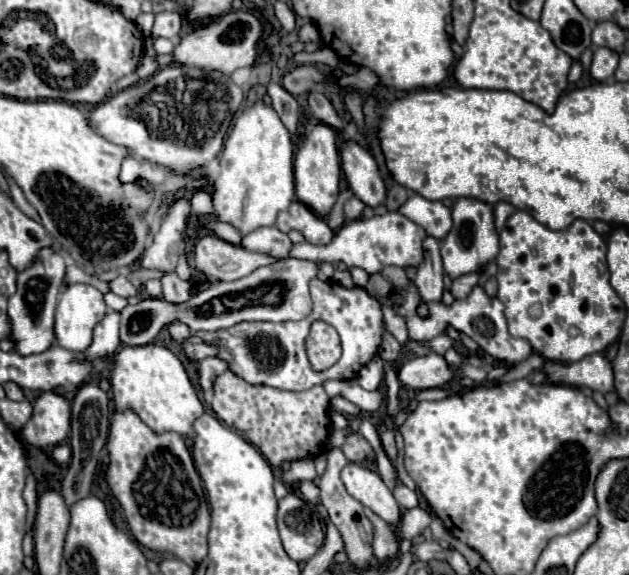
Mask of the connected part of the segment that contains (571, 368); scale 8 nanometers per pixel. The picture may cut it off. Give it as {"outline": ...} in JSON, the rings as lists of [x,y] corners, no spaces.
{"outline":[[[593,354],[573,364],[545,362],[543,372],[547,374],[551,382],[569,384],[569,386],[585,386],[601,394],[613,390],[613,370],[605,354]]]}

